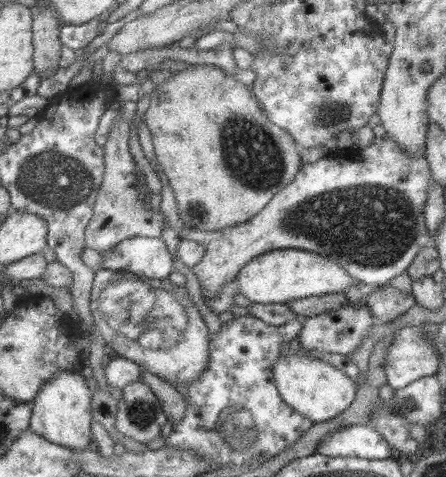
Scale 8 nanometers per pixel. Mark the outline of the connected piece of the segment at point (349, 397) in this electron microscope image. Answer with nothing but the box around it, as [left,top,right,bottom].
[273,354,356,423]

